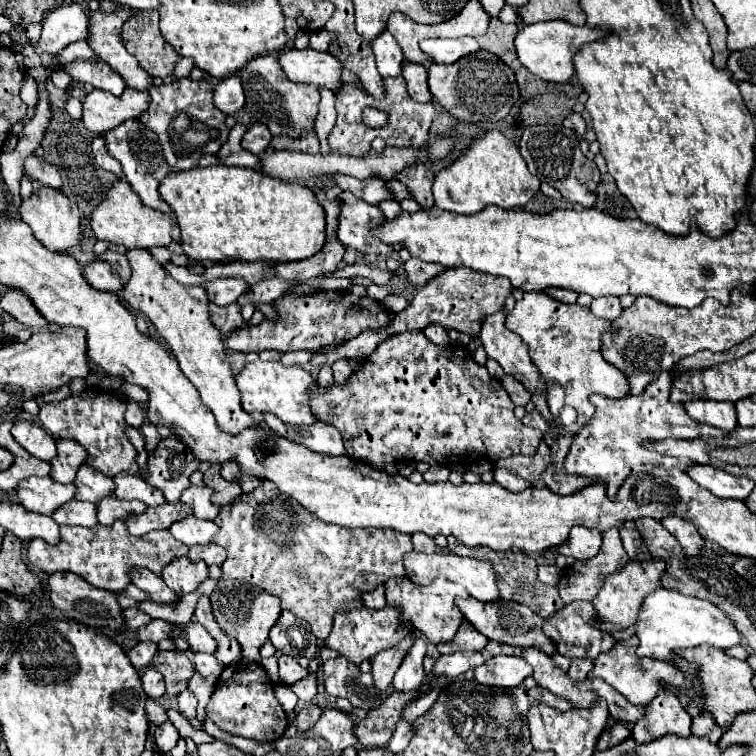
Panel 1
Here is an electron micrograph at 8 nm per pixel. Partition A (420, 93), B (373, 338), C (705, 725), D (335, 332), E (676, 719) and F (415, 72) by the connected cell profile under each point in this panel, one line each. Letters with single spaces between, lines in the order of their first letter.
A F
B
C
D
E

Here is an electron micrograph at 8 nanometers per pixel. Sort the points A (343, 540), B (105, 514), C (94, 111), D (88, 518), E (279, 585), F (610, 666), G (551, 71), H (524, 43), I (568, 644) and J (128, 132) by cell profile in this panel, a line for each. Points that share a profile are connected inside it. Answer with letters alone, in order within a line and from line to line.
A E
B
C
D
F
G H
I
J

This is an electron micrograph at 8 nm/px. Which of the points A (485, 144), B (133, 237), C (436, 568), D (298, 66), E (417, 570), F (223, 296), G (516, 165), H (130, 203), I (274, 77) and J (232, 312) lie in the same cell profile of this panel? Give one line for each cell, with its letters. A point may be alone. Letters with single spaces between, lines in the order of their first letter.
A G
B H
C E
D
F
I
J

